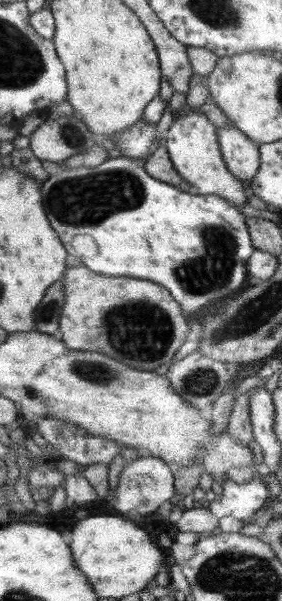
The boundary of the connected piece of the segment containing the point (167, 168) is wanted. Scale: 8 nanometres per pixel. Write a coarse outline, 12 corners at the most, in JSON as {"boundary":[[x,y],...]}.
{"boundary":[[165,145],[145,159],[151,178],[189,193],[191,185],[175,170]]}

